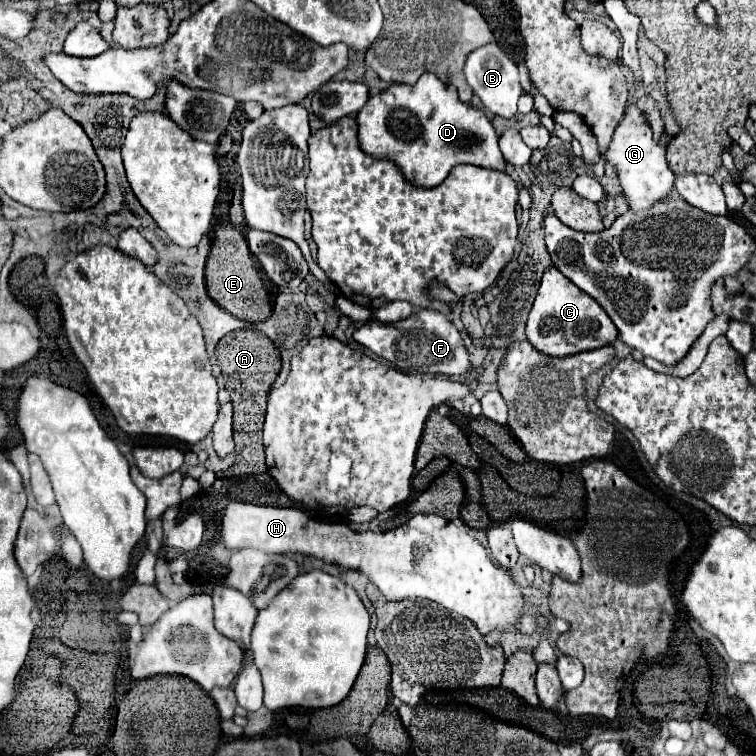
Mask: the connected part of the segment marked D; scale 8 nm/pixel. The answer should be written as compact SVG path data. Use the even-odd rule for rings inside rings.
M424 74L414 86L392 84L388 90L370 96L366 106L358 112L358 138L364 152L394 160L402 168L406 180L412 180L412 184L424 188L434 188L436 184L444 182L448 172L462 162L494 170L506 168L506 160L498 148L498 134L488 116L482 110L460 102L456 88L444 84L434 74Z

